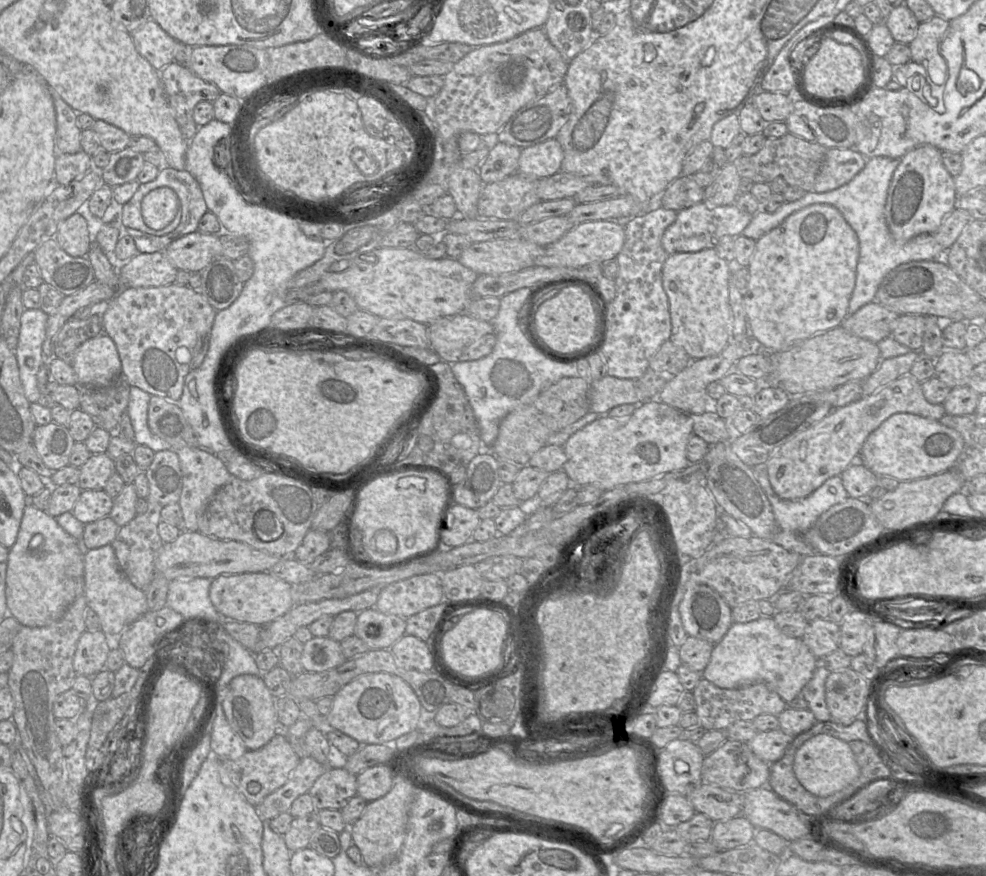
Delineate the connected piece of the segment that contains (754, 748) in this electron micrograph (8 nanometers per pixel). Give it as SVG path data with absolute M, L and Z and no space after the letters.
M781 729L758 732L748 743L751 751L768 764L778 761L794 739Z

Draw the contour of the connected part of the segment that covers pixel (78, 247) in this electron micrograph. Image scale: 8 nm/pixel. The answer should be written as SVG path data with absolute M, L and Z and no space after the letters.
M75 212L58 226L55 239L73 257L87 256L91 248L88 224L81 212Z

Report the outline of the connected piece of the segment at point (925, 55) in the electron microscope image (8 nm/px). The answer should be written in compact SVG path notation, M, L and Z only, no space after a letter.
M935 14L919 24L915 38L909 43L911 61L922 63L936 85L945 84L948 78L947 63L939 52L939 46L949 28L949 22Z

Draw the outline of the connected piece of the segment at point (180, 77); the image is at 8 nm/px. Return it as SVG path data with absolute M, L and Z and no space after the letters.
M176 61L160 71L160 79L179 128L190 141L199 128L193 118L195 106L201 101L214 102L221 91Z

